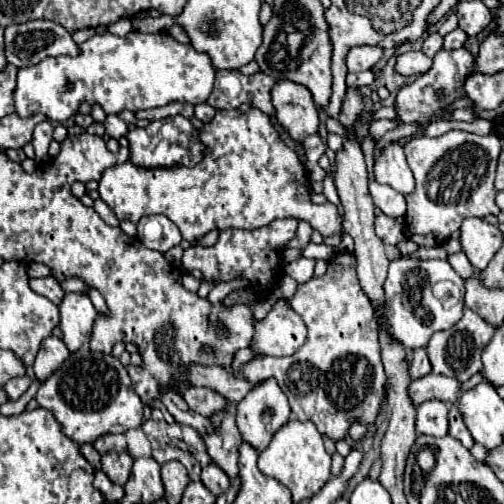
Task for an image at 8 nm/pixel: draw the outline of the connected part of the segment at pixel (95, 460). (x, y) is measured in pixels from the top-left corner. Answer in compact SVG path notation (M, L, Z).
M84 443L80 447L80 451L84 453L84 457L88 459L88 463L94 467L94 469L100 469L100 453L90 445L90 443Z

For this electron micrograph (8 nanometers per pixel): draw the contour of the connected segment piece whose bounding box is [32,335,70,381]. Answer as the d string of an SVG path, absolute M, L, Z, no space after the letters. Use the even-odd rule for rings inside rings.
M46 337L44 341L42 341L42 345L40 345L40 351L38 351L38 355L36 355L36 361L34 361L34 365L32 365L32 369L34 369L34 375L40 379L40 381L44 381L50 373L54 373L64 361L66 361L66 357L70 355L70 351L66 349L66 345L64 345L64 341L62 339L58 339L58 337Z

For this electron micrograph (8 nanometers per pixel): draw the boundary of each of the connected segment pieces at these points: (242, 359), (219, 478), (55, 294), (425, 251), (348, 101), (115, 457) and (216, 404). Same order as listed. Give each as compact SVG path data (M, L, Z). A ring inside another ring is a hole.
M250 348L239 349L233 358L232 362L232 373L234 375L238 375L240 377L240 373L238 373L238 367L241 367L243 364L248 362L249 360L256 357L256 353L254 353Z
M210 463L208 467L202 469L202 483L206 485L206 489L214 495L222 495L228 491L230 487L230 479L228 475L216 465L216 463Z
M42 277L42 279L30 279L30 287L38 293L48 297L54 305L60 305L60 301L64 299L64 289L60 287L60 283L54 277Z
M420 247L416 253L412 253L412 257L416 259L446 259L446 251L444 247Z
M348 87L346 91L346 97L344 97L344 107L342 107L342 117L340 117L340 123L352 127L358 119L358 115L362 113L364 109L364 103L362 103L362 97L358 93L358 89L354 87Z
M106 453L102 457L102 471L110 477L112 483L116 485L124 485L130 477L130 469L132 469L134 459L128 453Z
M186 387L182 397L192 411L196 411L204 417L210 417L216 411L222 411L228 403L222 395L218 395L216 391L208 389L208 387Z

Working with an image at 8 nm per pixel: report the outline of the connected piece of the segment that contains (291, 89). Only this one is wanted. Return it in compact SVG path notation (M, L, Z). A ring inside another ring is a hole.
M286 79L278 81L272 89L272 105L276 111L276 121L294 141L302 143L306 137L318 133L318 109L312 93L308 93L304 85Z

